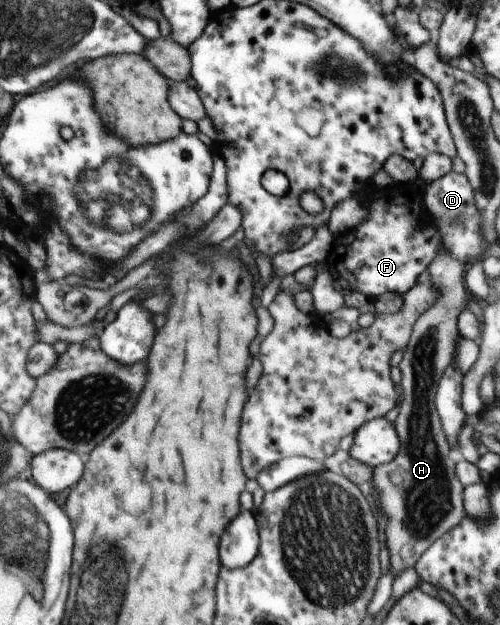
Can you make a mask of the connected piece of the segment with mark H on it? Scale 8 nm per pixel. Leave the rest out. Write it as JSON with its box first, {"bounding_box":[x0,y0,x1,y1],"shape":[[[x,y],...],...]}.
{"bounding_box":[372,248,467,577],"shape":[[[442,248],[428,266],[427,272],[432,286],[438,292],[436,301],[415,321],[413,332],[400,362],[402,372],[403,400],[399,402],[399,414],[394,422],[400,440],[397,456],[388,463],[372,469],[374,486],[378,490],[381,510],[387,516],[385,540],[390,552],[390,570],[395,577],[404,570],[413,569],[421,555],[446,532],[455,528],[466,516],[463,502],[464,486],[456,475],[456,464],[449,457],[451,448],[445,436],[435,399],[438,386],[445,369],[452,362],[456,351],[456,342],[461,337],[458,331],[458,316],[465,310],[467,292],[463,285],[466,271],[461,261],[452,259]]]}

